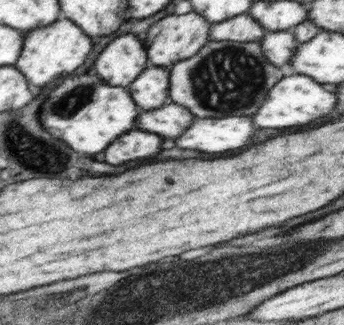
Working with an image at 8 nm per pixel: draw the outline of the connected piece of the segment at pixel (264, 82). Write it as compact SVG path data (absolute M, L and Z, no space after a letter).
M209 40L201 53L191 59L183 59L170 67L170 97L173 103L187 107L197 117L233 117L233 115L253 115L277 81L283 79L283 71L270 63L262 52L260 42L213 41Z

